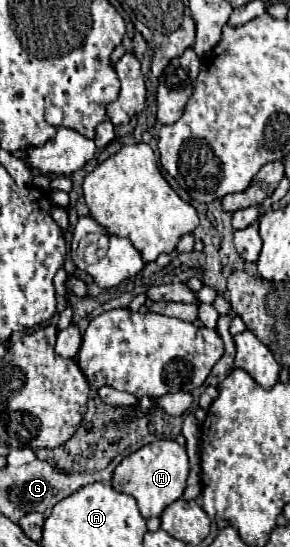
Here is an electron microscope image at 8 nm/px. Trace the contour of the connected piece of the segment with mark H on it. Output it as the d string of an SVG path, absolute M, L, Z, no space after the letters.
M156 440L152 444L142 446L134 454L126 456L116 466L112 474L112 488L116 492L130 494L136 500L142 518L148 520L152 516L160 516L168 504L182 498L188 472L190 472L190 462L186 456L186 448L180 446L176 440Z

